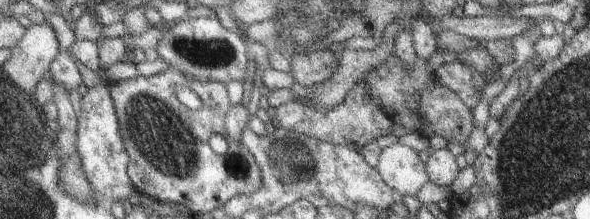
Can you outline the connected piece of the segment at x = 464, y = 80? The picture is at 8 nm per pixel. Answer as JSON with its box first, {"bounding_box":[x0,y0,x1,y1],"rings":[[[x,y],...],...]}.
{"bounding_box":[435,61,481,110],"rings":[[[455,61],[453,64],[442,64],[435,70],[435,77],[441,85],[453,91],[466,107],[473,110],[480,102],[481,92],[471,86],[472,73],[473,70],[468,66]]]}

